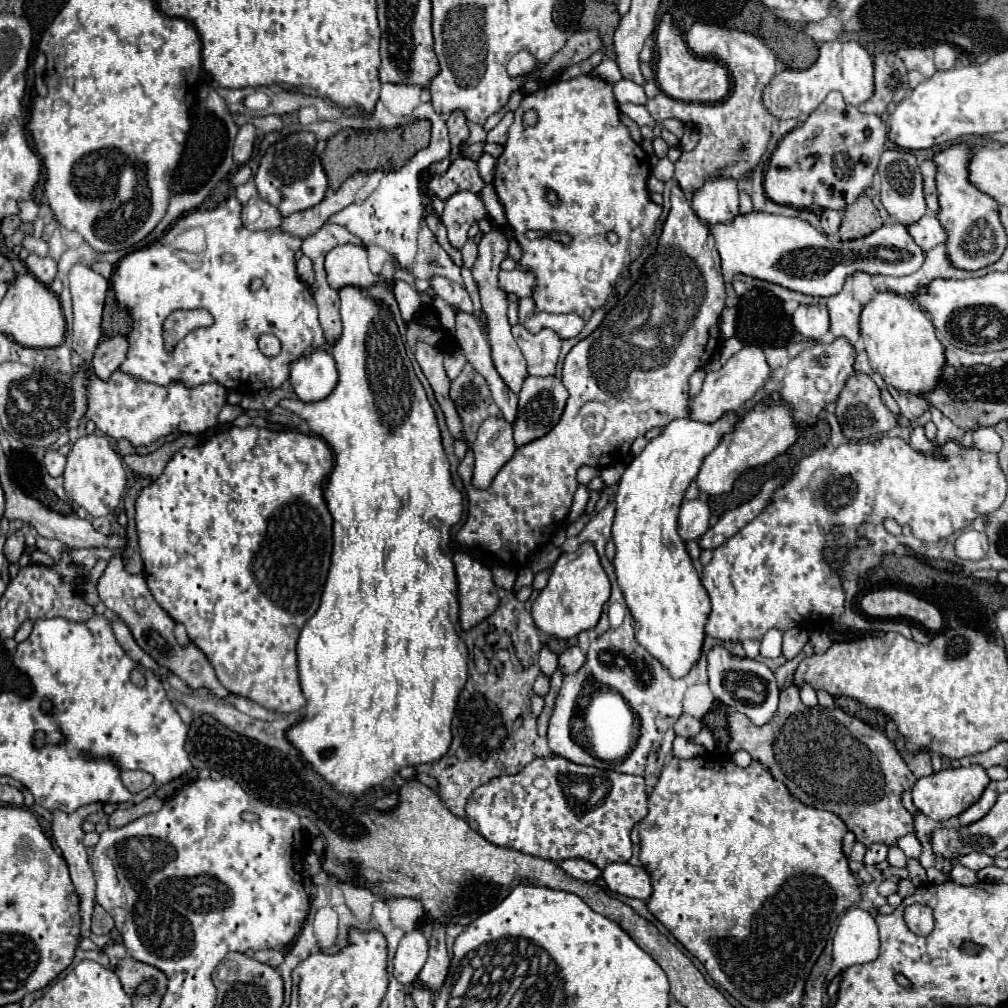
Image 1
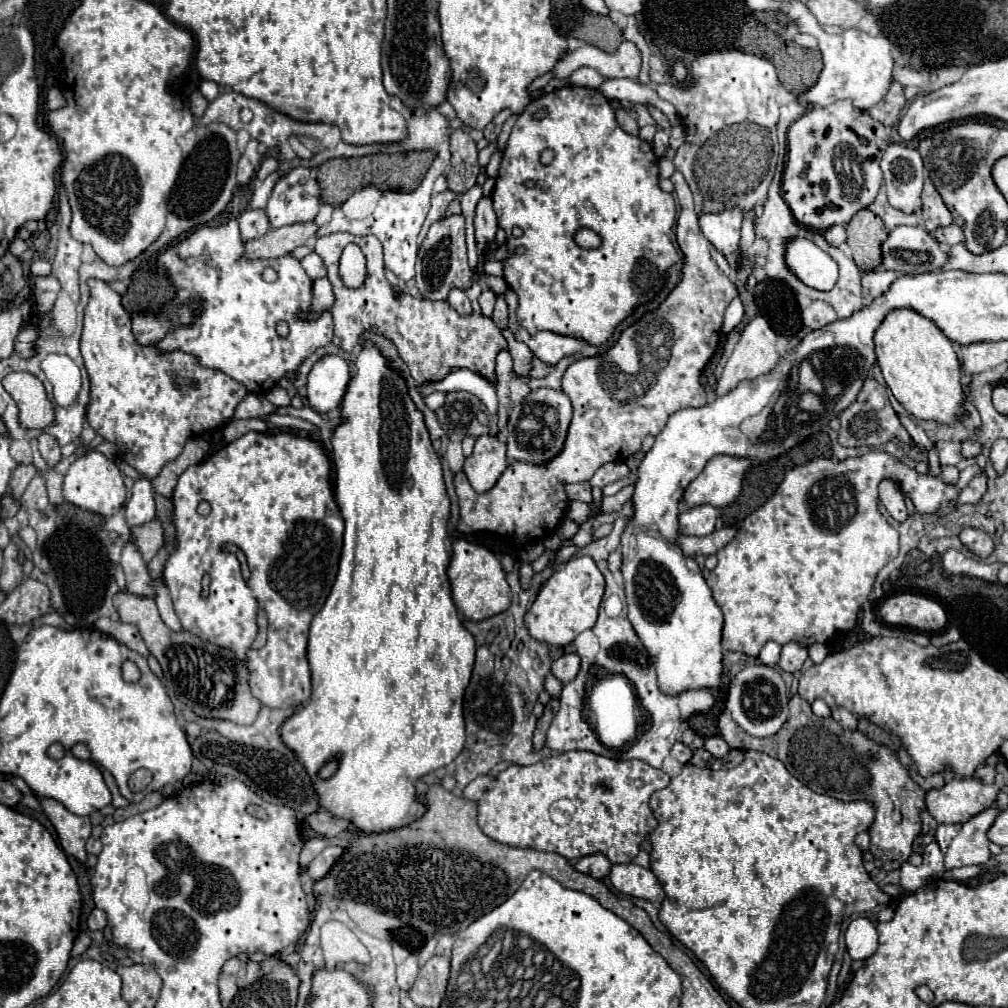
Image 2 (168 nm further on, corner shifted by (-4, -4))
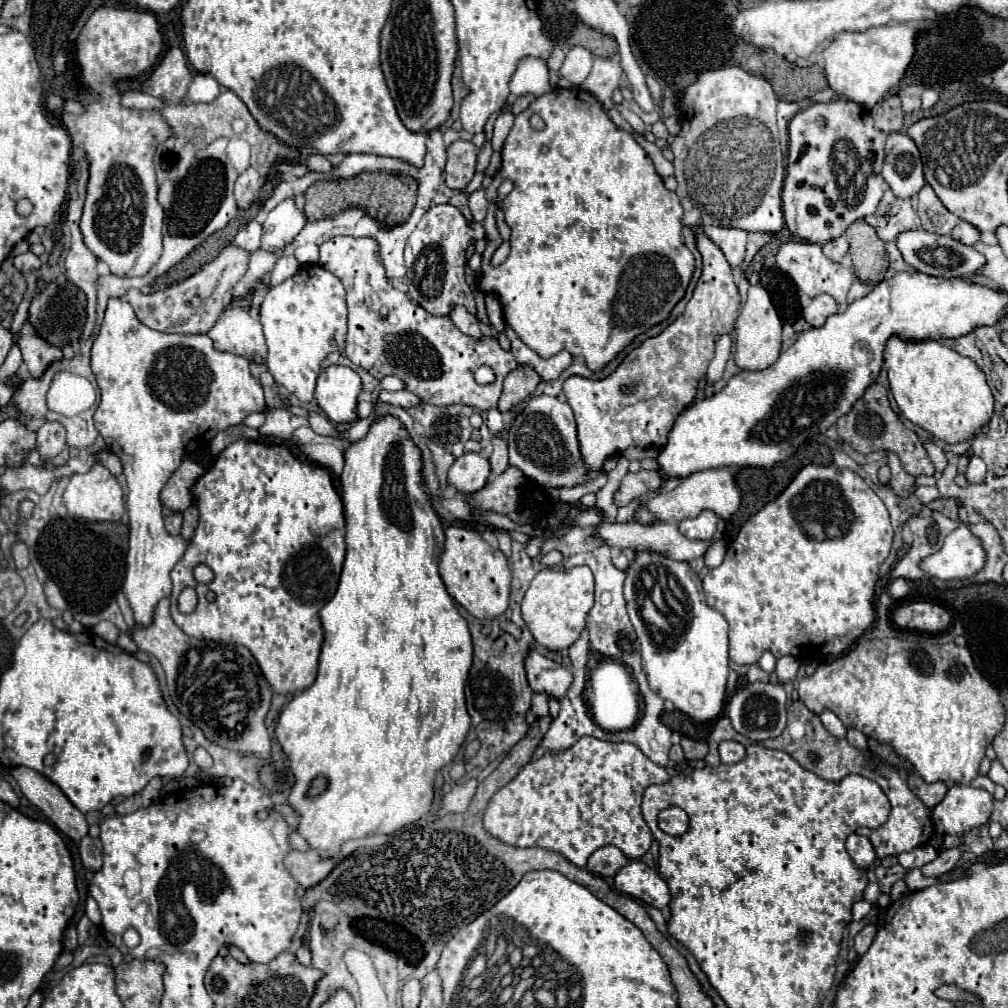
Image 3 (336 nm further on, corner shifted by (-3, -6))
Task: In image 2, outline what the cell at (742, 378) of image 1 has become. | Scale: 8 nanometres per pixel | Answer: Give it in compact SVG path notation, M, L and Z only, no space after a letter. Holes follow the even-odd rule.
M758 312L742 330L742 336L732 352L732 356L728 358L726 366L724 366L724 372L722 372L722 378L718 380L718 386L716 386L716 394L722 396L726 392L730 392L738 382L742 382L742 378L758 378L762 374L768 374L776 364L778 364L778 352L776 352L776 332L772 330L768 318Z

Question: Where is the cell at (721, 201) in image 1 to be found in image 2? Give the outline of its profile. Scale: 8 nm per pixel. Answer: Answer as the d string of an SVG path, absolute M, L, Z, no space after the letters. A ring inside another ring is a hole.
M726 210L722 214L702 214L700 216L700 228L704 236L724 256L732 256L738 250L740 226L742 226L740 210Z

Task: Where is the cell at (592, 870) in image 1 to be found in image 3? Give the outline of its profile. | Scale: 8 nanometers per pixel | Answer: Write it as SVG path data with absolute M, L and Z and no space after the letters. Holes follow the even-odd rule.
M603 846L595 850L589 860L587 860L587 870L601 876L601 878L611 878L617 874L619 868L623 868L629 860L623 856L623 852L615 846Z

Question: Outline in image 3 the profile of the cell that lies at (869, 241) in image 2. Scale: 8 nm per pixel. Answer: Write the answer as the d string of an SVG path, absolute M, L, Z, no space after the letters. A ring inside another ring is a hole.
M861 218L847 228L845 236L849 240L849 256L853 260L857 278L865 282L881 282L889 260L885 242L877 236L875 228L871 224L865 224L865 220Z

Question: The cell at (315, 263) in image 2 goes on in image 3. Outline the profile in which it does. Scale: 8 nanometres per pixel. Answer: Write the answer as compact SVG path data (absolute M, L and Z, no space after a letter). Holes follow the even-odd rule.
M303 244L295 248L295 258L301 266L305 264L317 264L319 262L319 248L317 244Z

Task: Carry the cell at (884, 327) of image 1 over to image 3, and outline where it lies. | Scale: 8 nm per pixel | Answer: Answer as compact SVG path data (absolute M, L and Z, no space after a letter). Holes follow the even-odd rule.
M891 336L885 344L885 370L901 414L943 442L969 440L993 414L993 394L971 358L945 348L937 340L913 342Z

